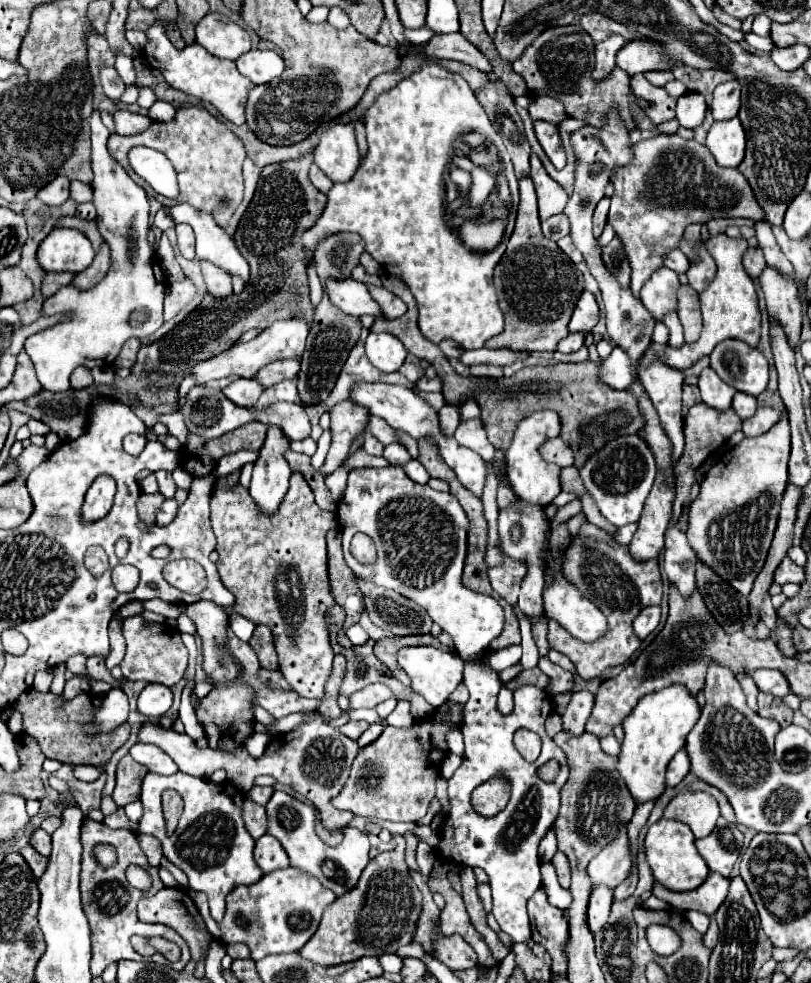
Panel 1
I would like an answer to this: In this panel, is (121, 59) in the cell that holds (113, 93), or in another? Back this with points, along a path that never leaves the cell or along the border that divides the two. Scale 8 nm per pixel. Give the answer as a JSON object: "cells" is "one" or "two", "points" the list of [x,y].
{"cells":"two","points":[[114,66],[116,68],[116,71],[118,72],[118,75],[122,78],[122,81],[124,81],[124,83],[127,86]]}

